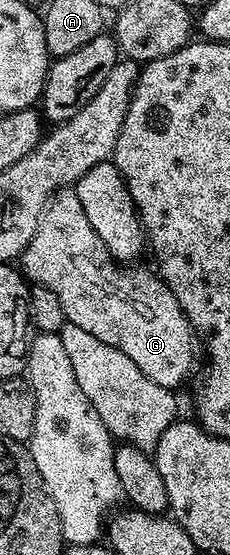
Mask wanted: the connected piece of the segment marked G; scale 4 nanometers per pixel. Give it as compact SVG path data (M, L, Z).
M64 188L51 199L47 210L43 214L43 221L40 222L33 236L31 242L28 244L27 249L21 255L22 273L25 275L28 283L35 286L44 286L49 288L49 292L53 292L53 296L57 296L57 300L61 300L61 308L63 309L63 317L68 322L72 322L79 328L84 329L85 332L91 333L93 336L102 342L102 344L112 345L113 348L120 349L121 352L129 356L137 364L137 368L141 370L156 384L161 384L165 388L174 391L177 386L181 385L183 381L191 374L191 369L195 366L195 342L197 346L197 335L193 327L189 324L189 320L185 316L185 312L181 308L181 304L177 300L177 296L173 296L173 292L163 283L162 278L154 269L146 270L145 267L139 266L140 264L123 264L116 262L115 258L105 248L105 244L101 240L101 236L97 236L97 232L93 232L93 224L89 224L89 220L85 217L85 211L81 208L81 200L77 200L74 189Z

